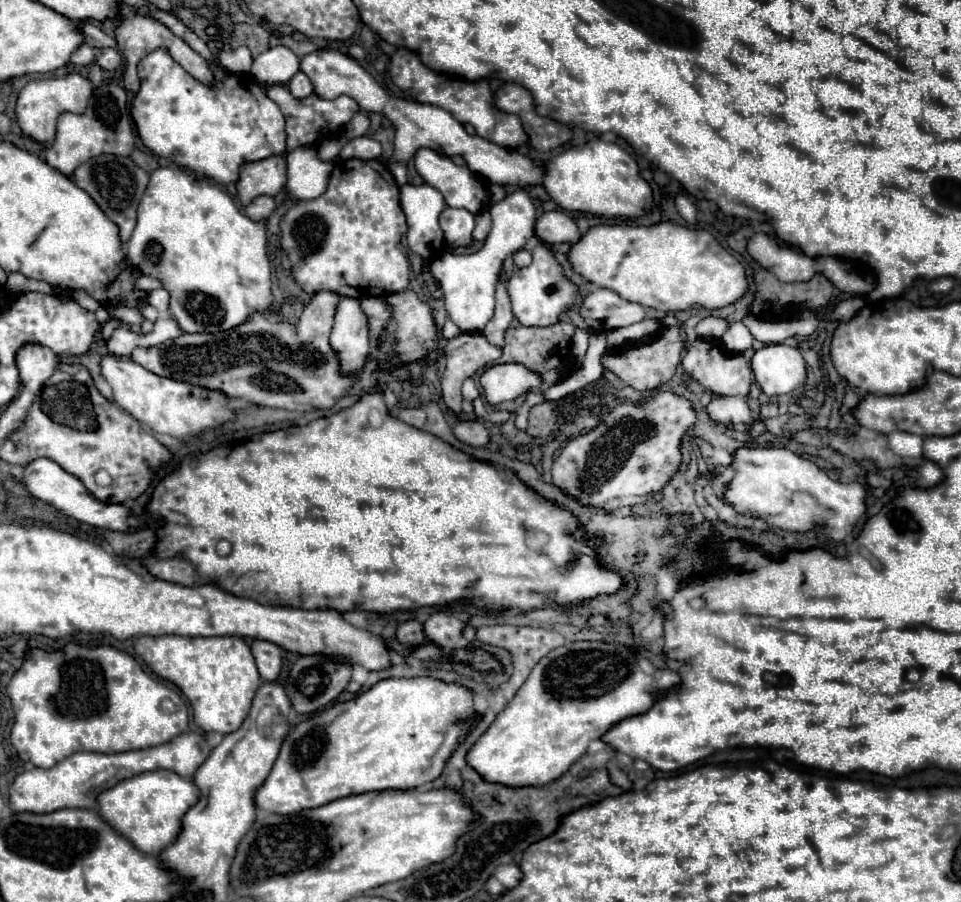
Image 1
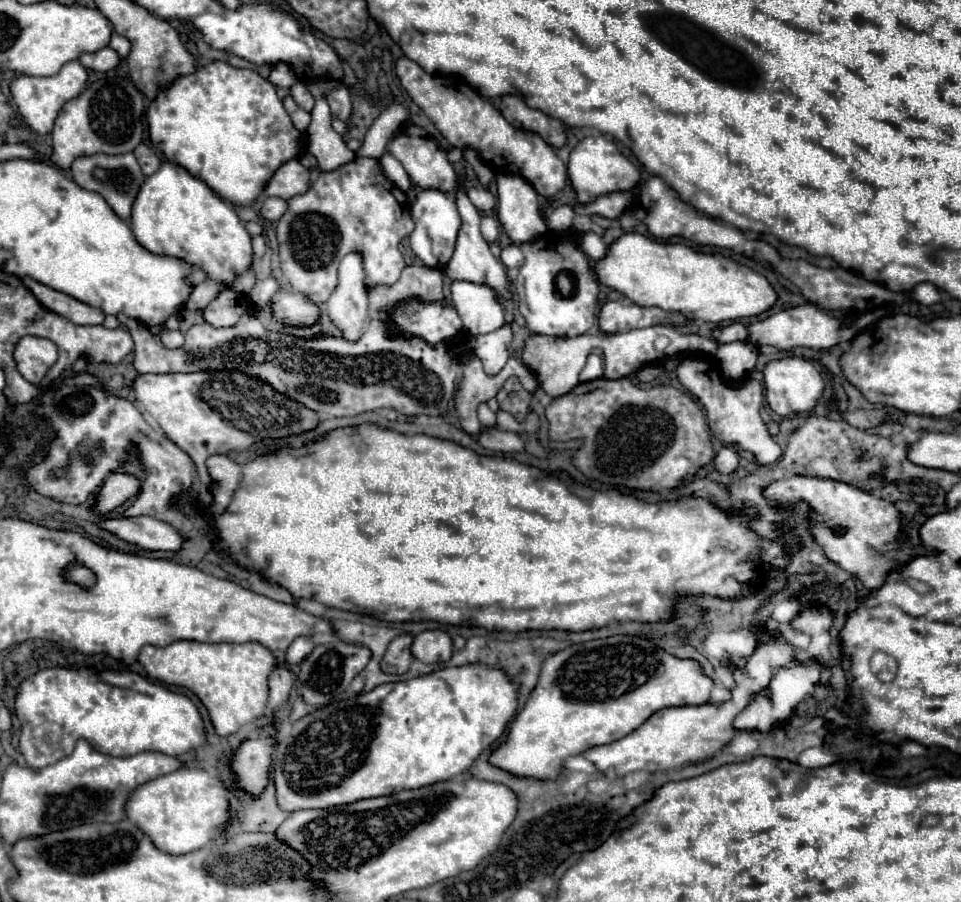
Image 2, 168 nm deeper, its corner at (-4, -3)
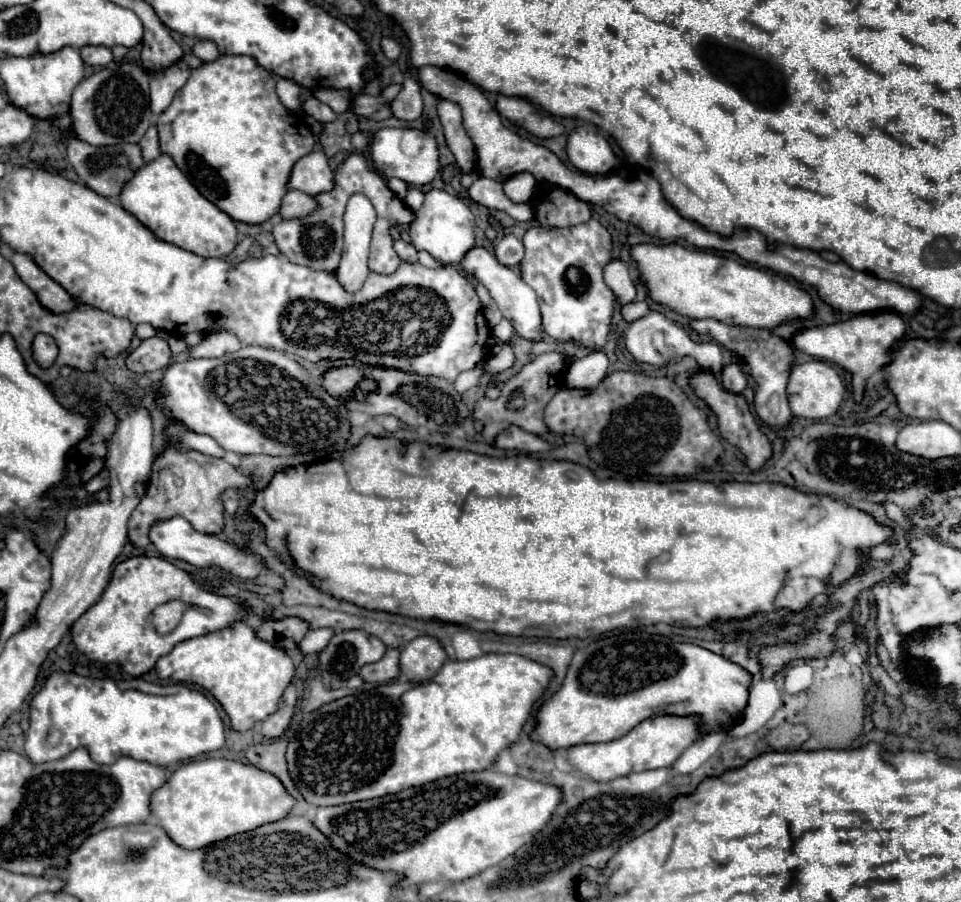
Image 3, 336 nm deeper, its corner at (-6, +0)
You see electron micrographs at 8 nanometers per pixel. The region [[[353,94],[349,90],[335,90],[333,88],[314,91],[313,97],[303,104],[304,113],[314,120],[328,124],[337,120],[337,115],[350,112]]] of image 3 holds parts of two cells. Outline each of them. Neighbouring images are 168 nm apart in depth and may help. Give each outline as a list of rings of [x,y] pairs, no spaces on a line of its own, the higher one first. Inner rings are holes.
[[[333,88],[315,90],[314,96],[323,104],[327,104],[336,115],[350,112],[354,97],[349,90],[335,90]]]
[[[315,96],[308,97],[308,100],[303,104],[303,110],[307,116],[311,116],[323,125],[337,120],[336,113],[327,104],[323,104],[320,100],[317,100]]]

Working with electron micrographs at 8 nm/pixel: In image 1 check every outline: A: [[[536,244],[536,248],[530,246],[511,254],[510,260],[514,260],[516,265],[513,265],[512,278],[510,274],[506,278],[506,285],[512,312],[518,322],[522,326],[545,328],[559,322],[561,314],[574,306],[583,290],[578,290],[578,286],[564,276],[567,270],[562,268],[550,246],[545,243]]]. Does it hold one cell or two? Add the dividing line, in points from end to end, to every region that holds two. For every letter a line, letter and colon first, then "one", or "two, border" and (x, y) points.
A: two, border (530, 248), (530, 262), (527, 265), (514, 268)

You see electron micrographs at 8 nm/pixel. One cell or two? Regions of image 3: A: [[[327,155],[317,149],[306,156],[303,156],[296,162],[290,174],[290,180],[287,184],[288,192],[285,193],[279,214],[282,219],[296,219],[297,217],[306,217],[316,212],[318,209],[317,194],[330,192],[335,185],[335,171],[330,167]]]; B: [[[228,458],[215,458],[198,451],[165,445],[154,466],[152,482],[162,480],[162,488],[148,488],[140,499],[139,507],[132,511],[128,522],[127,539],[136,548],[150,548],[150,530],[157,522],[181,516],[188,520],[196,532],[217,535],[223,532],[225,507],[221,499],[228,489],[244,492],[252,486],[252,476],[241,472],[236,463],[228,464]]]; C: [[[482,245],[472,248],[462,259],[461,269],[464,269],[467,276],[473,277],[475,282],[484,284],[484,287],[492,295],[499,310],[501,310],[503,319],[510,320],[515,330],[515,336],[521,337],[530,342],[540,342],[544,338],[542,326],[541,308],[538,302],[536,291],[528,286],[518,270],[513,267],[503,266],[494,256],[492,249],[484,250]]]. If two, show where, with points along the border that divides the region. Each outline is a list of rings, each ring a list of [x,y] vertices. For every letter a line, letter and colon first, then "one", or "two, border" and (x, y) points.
A: two, border (289, 189), (299, 189), (314, 197)
B: one
C: one

